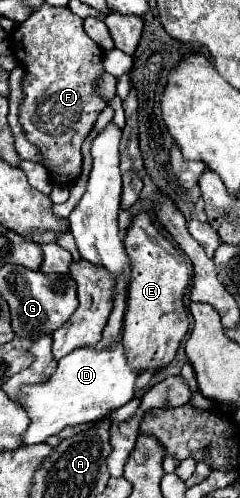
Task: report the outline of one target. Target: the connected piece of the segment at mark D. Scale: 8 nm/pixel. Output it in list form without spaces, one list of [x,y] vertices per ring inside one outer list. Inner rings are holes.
[[[116,339],[114,343],[110,343],[108,347],[104,347],[100,351],[96,351],[96,349],[76,349],[76,351],[72,351],[62,361],[58,361],[58,369],[54,371],[54,375],[46,383],[22,387],[22,405],[32,419],[28,431],[22,435],[22,443],[26,443],[26,445],[44,443],[50,435],[58,435],[64,427],[76,427],[76,425],[82,425],[82,423],[102,421],[112,411],[116,411],[122,405],[126,405],[128,401],[132,401],[136,379],[138,379],[138,373],[126,361],[122,339]]]

